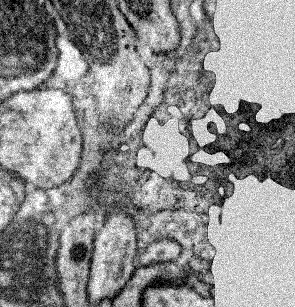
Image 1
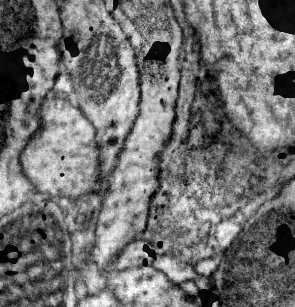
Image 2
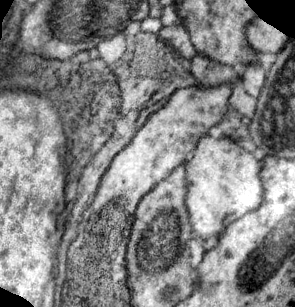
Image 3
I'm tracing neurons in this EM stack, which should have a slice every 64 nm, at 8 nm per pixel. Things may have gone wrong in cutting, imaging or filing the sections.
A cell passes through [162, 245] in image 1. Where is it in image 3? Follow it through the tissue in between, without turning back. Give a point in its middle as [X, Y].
[208, 72]

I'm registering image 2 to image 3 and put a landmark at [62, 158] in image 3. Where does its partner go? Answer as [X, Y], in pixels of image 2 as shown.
[223, 113]

